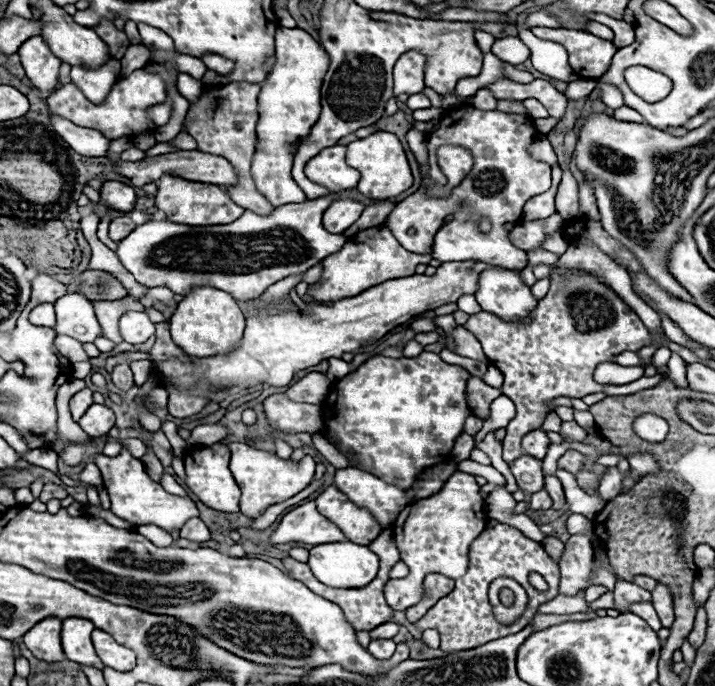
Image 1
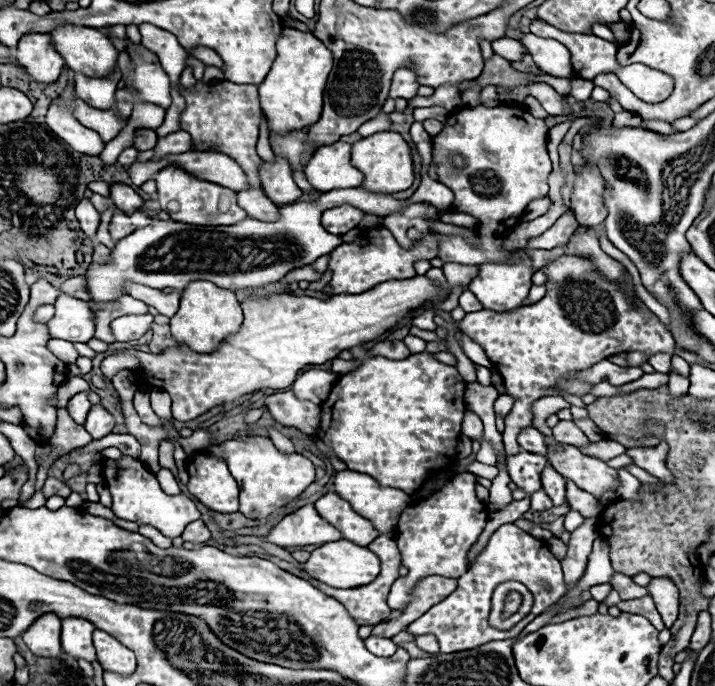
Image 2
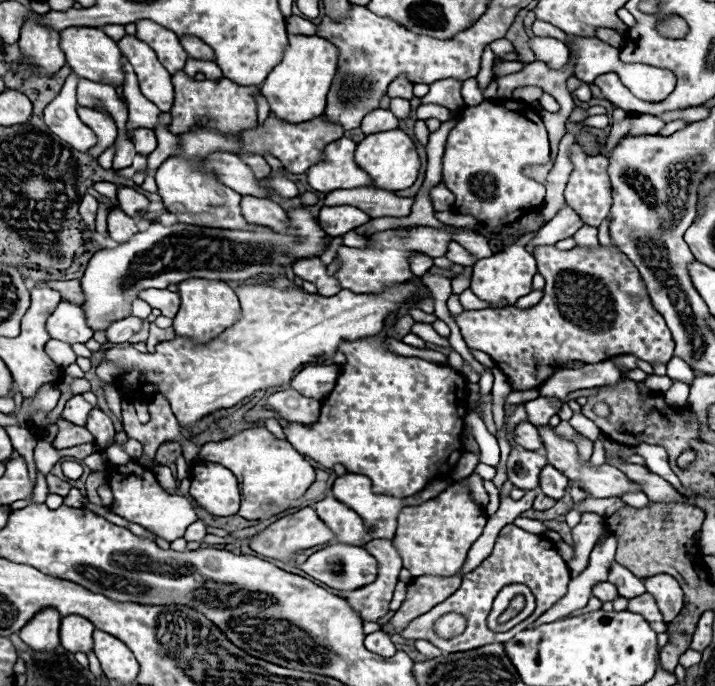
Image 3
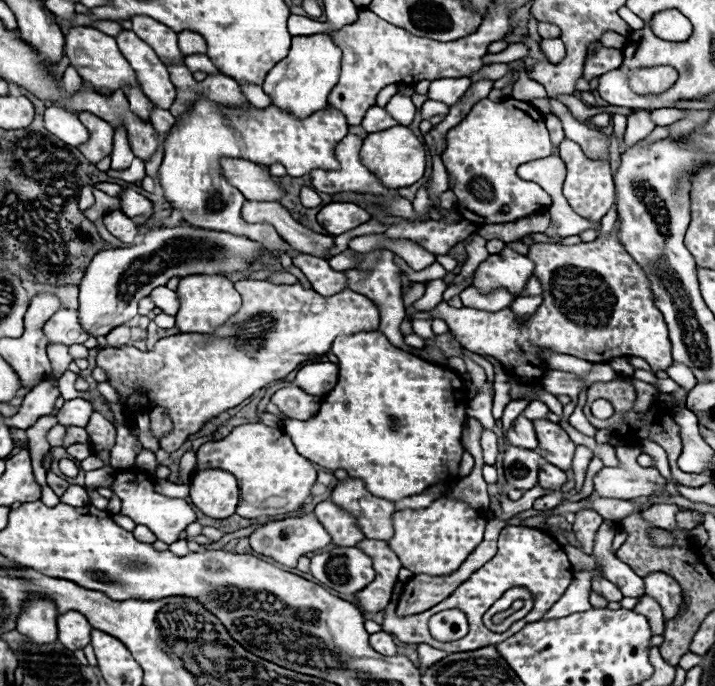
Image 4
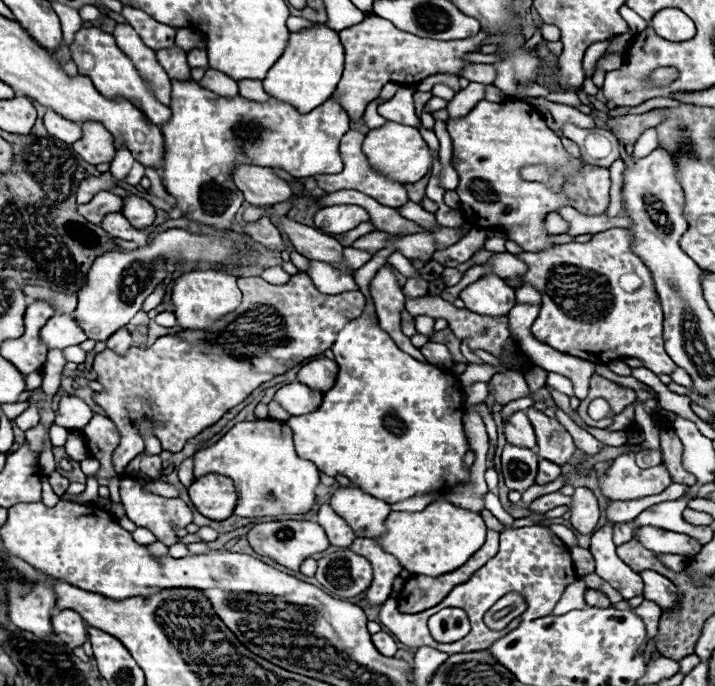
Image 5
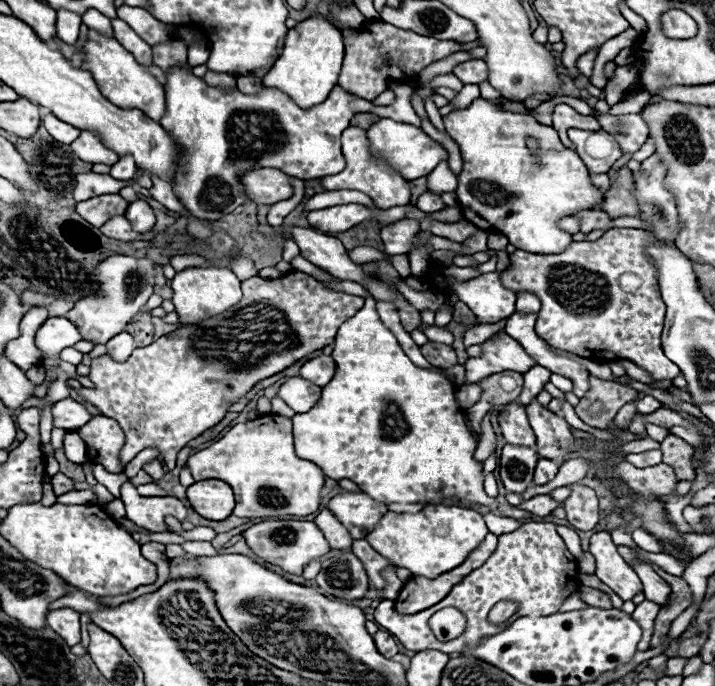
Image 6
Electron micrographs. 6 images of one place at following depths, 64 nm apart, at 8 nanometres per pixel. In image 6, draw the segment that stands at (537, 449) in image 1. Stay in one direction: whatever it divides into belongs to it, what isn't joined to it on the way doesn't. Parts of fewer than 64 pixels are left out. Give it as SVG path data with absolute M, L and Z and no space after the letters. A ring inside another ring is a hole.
M510 402L498 414L500 430L502 430L502 436L506 438L508 444L516 444L516 446L534 446L536 444L534 432L528 424L524 410L526 410L524 406Z

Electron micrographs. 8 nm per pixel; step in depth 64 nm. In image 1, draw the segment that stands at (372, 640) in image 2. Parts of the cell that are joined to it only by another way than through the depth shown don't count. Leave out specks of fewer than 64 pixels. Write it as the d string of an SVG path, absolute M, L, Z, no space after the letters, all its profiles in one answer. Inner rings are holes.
M372 640L368 644L368 652L378 660L388 660L394 654L396 642L394 640Z

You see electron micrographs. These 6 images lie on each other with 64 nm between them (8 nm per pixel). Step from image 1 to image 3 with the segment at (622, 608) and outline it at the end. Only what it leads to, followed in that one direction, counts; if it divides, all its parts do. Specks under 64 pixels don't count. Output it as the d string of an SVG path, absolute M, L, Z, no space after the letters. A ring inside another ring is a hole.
M616 562L610 568L608 582L612 582L618 588L618 594L624 598L636 598L636 596L646 592L640 578L636 578L630 570L624 570L624 566L620 566Z

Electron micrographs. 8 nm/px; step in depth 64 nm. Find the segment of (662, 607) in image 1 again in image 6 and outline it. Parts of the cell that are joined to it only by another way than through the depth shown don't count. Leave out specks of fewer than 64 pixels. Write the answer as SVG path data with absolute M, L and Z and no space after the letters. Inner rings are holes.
M636 564L634 570L636 570L636 574L640 576L640 580L644 584L646 600L652 600L652 602L664 606L668 602L670 592L672 592L670 584L664 578L660 578L648 564Z

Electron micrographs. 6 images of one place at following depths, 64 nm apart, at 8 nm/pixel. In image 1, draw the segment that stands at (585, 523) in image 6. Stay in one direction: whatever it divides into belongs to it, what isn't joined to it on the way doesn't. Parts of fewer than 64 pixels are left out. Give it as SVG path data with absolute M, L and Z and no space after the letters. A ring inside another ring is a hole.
M594 532L582 536L570 536L564 544L564 552L558 560L560 566L560 590L558 594L578 596L590 586L592 576L592 544L590 538Z

